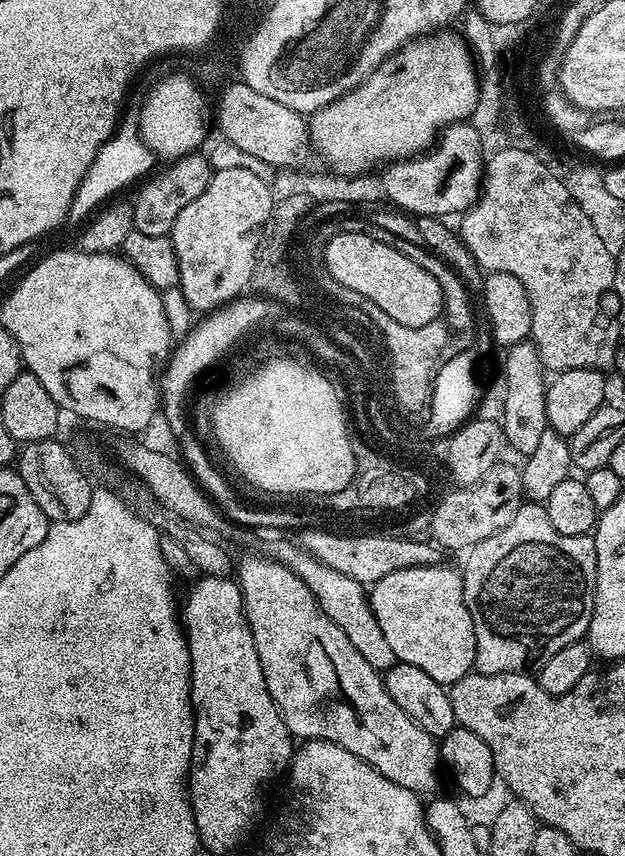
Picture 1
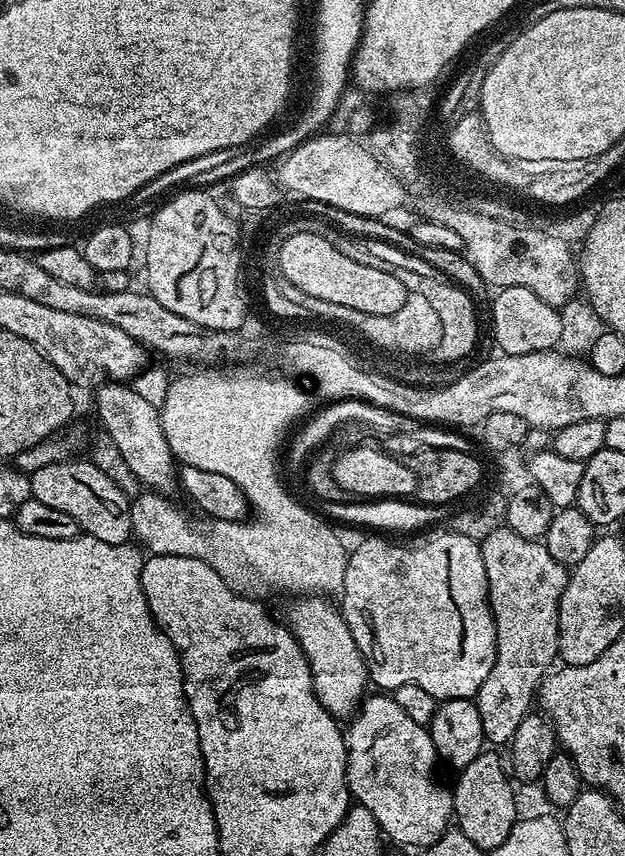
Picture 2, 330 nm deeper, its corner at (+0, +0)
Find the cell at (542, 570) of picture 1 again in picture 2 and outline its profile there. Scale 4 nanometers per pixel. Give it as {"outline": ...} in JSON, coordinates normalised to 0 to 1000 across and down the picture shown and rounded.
{"outline":[[[810,614],[790,619],[771,632],[768,646],[778,661],[781,707],[787,709],[794,732],[794,768],[758,817],[771,838],[776,866],[800,871],[794,869],[811,870],[819,866],[835,839],[853,831],[864,797],[891,775],[893,708],[912,668],[904,660],[886,657],[869,633],[835,629],[835,624],[822,624]]]}

